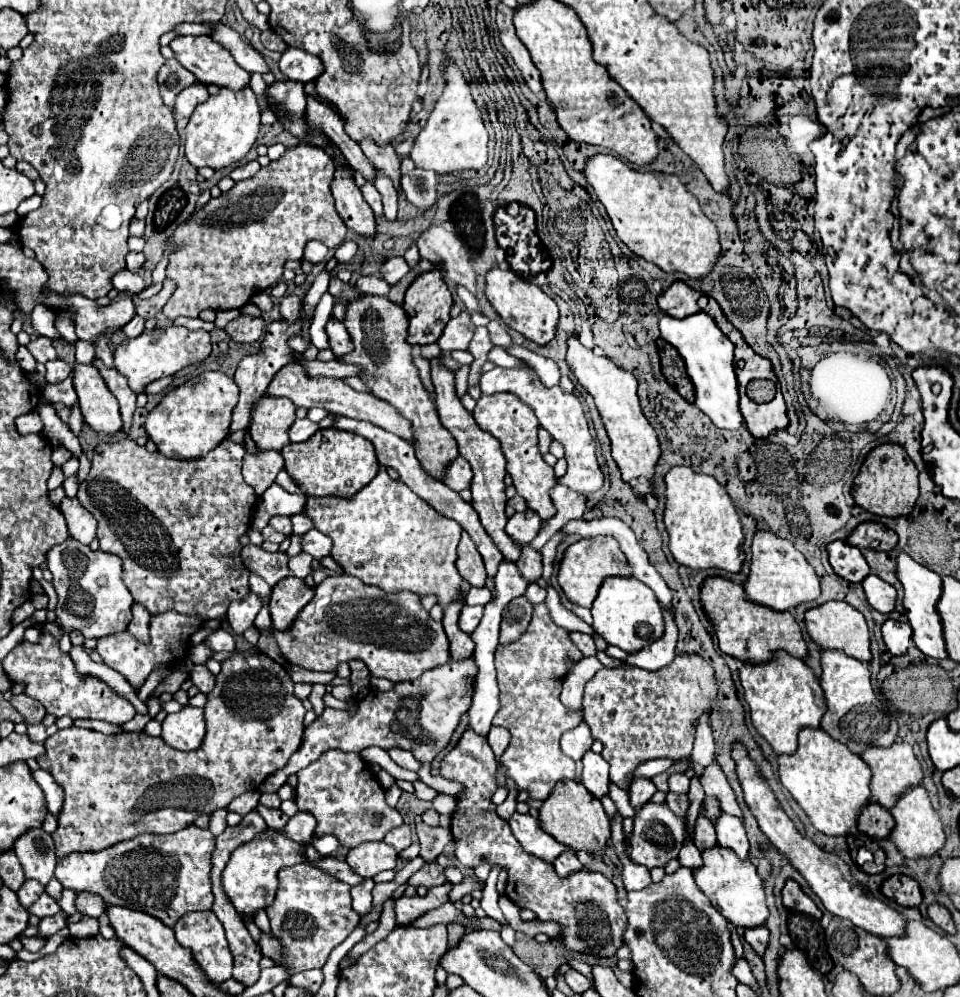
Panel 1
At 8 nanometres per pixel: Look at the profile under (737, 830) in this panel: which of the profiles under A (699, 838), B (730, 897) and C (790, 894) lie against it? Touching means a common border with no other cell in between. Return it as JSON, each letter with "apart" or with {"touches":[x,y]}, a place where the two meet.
{"A":{"touches":[715,832]},"B":{"touches":[733,851]},"C":"apart"}

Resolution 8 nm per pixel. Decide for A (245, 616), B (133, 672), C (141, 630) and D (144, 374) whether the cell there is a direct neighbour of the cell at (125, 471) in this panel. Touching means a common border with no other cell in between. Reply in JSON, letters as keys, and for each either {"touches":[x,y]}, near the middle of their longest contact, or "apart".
{"A":{"touches":[235,600]},"B":{"touches":[181,612]},"C":{"touches":[143,605]},"D":"apart"}

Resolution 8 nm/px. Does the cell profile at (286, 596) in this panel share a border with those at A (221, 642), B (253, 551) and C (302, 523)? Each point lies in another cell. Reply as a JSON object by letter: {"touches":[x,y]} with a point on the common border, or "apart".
{"A":"apart","B":{"touches":[280,581]},"C":"apart"}

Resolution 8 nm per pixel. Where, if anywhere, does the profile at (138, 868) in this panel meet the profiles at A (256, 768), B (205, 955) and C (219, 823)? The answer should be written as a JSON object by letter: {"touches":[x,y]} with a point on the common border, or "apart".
{"A":{"touches":[125,840]},"B":{"touches":[189,912]},"C":{"touches":[211,832]}}

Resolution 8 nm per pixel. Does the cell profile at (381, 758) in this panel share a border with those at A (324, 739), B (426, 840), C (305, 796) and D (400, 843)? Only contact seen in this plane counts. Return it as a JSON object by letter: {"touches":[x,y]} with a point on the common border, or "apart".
{"A":{"touches":[371,746]},"B":"apart","C":{"touches":[364,759]},"D":"apart"}

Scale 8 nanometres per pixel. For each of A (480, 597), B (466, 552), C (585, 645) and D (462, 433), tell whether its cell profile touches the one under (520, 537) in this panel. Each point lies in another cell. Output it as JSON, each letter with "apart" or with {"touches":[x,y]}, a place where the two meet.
{"A":"apart","B":"apart","C":"apart","D":{"touches":[509,536]}}

